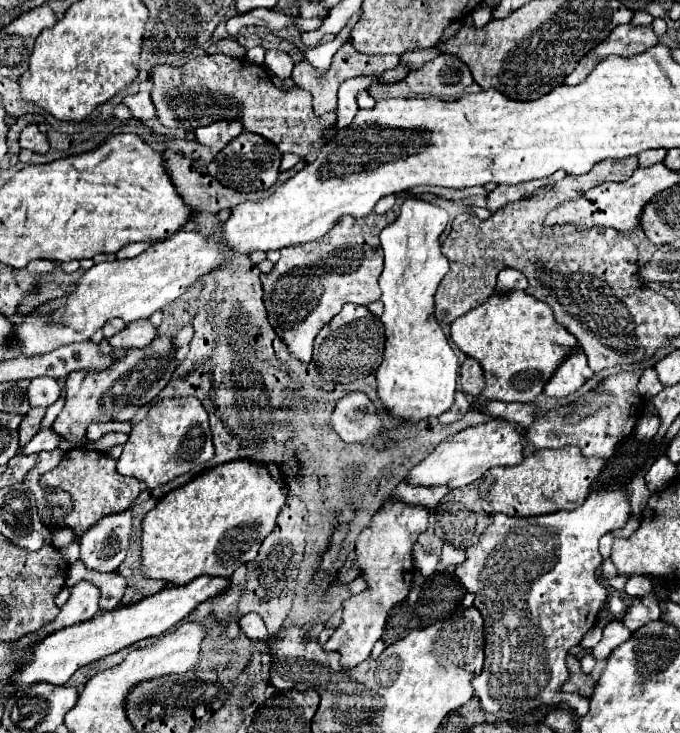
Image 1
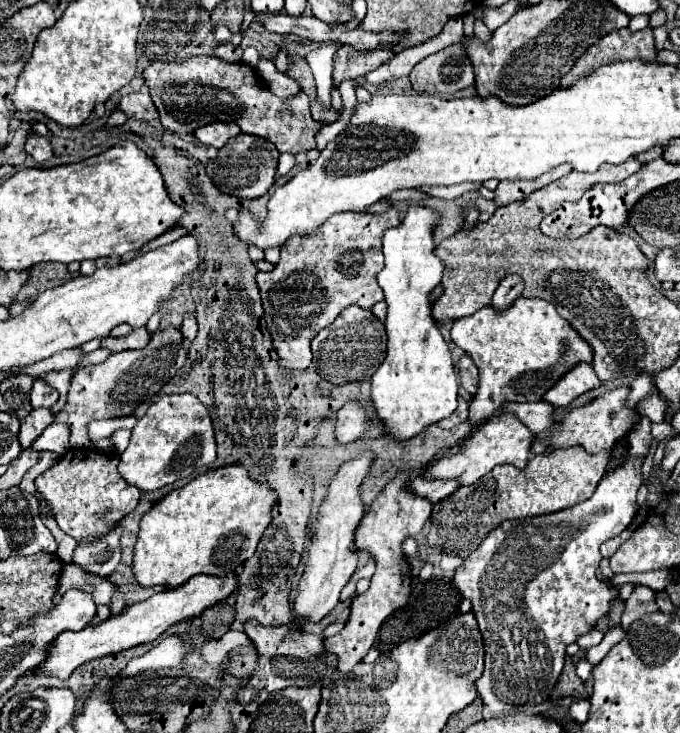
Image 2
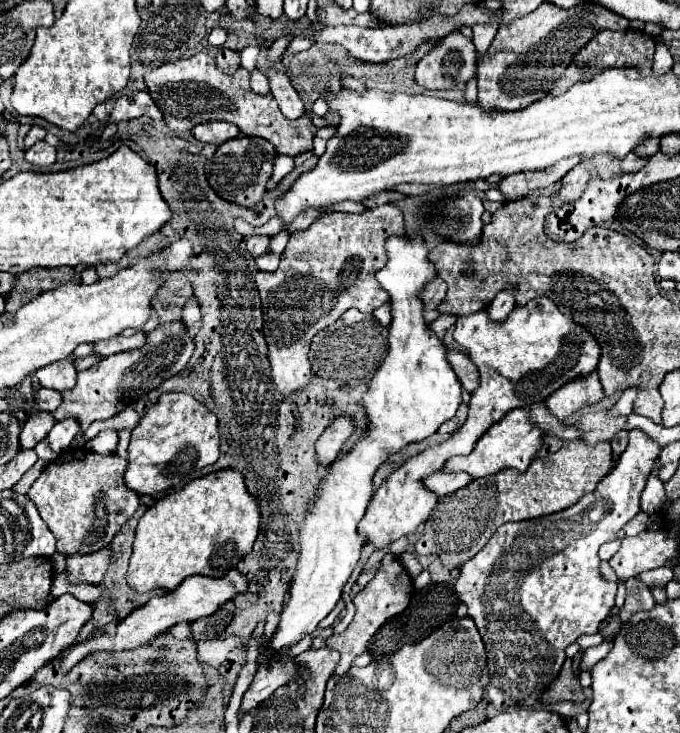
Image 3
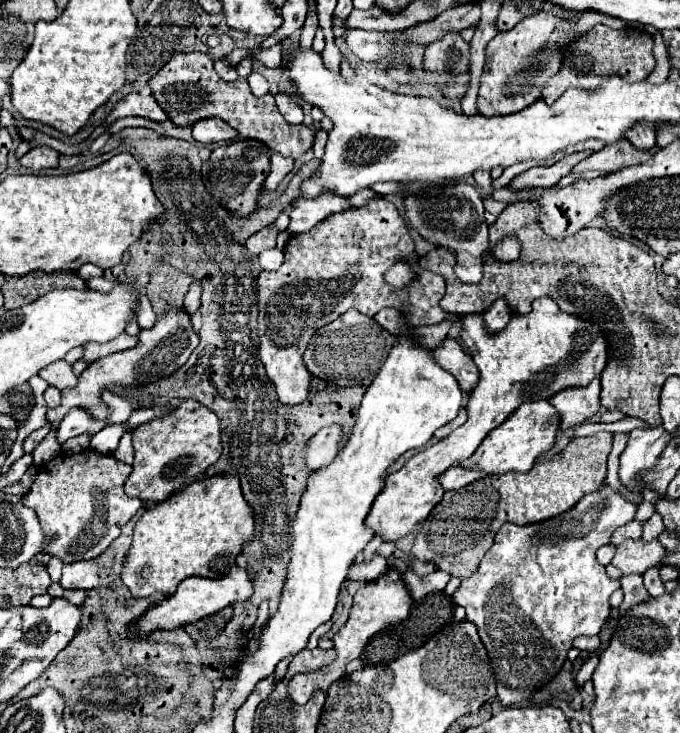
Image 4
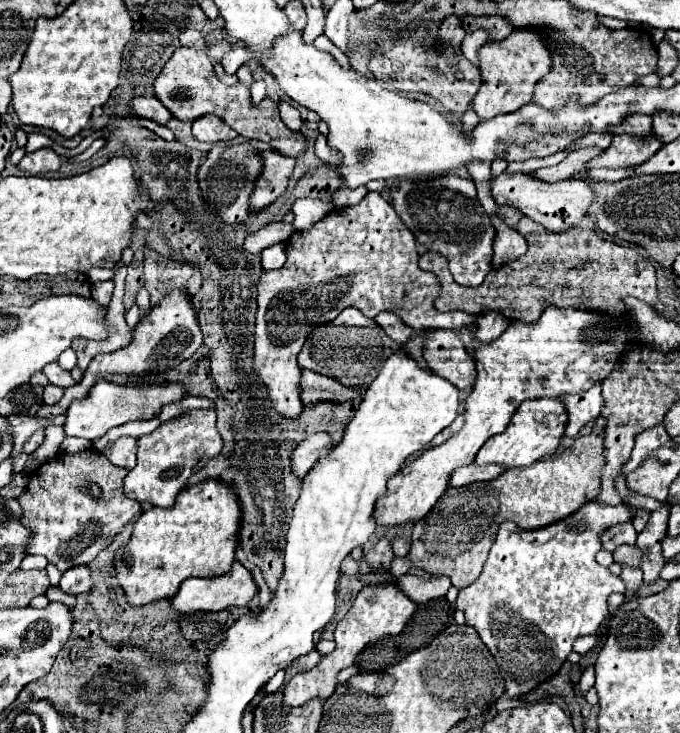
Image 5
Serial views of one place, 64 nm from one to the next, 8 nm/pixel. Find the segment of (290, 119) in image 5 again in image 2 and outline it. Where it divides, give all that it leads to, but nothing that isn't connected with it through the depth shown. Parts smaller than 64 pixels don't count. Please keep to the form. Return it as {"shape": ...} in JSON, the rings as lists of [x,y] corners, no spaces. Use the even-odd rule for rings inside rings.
{"shape":[[[262,60],[256,70],[260,72],[260,76],[264,76],[266,84],[272,88],[272,92],[280,98],[286,98],[286,96],[294,96],[300,92],[300,86],[294,78],[282,74],[276,70],[276,66],[270,62],[270,60]]]}

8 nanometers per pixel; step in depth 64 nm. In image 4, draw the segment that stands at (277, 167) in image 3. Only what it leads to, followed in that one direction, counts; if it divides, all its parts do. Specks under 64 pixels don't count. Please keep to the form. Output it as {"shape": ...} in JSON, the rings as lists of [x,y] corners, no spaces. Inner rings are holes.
{"shape":[[[272,154],[270,156],[270,174],[264,182],[264,188],[270,188],[270,190],[276,190],[276,186],[284,180],[284,176],[292,170],[294,166],[294,160],[292,158],[286,158],[286,156],[280,156],[280,154]]]}

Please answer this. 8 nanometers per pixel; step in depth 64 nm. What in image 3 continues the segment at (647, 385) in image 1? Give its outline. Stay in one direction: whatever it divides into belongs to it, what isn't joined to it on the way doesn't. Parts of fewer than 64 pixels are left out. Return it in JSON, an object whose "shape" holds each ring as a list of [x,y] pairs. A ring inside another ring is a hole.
{"shape":[[[634,387],[626,389],[620,399],[610,409],[610,416],[629,416],[633,412],[633,402],[638,394]]]}

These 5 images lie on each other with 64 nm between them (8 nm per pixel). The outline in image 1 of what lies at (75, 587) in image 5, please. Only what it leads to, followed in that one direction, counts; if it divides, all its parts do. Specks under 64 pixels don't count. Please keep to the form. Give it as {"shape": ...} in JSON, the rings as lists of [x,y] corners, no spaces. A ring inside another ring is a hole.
{"shape":[[[132,508],[104,516],[80,538],[80,558],[88,568],[100,572],[116,570],[130,548]]]}

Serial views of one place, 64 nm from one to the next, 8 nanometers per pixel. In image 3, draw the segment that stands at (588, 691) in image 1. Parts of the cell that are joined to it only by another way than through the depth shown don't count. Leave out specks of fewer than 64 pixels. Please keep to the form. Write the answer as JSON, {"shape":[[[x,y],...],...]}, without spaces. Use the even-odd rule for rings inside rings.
{"shape":[[[570,660],[564,662],[558,678],[544,692],[544,702],[560,702],[560,700],[572,700],[572,702],[582,702],[584,700],[582,686],[578,682],[578,676],[570,668]]]}

